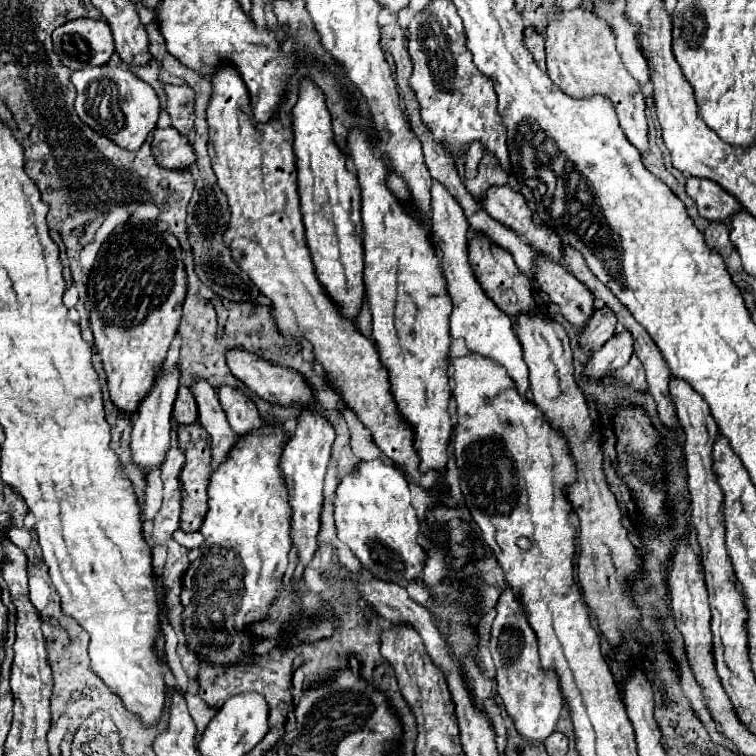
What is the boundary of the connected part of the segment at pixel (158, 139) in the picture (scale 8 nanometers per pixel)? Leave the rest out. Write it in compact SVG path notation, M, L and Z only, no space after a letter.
M174 126L154 130L152 152L164 168L188 168L196 162L192 146Z

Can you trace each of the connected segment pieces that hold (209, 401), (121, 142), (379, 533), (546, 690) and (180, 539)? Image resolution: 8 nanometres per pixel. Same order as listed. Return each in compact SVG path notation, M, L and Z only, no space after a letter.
M198 380L192 386L192 394L198 404L198 422L204 426L204 430L210 436L212 462L214 466L220 466L230 456L238 438L228 426L226 414L218 402L216 390L206 380Z
M94 66L94 68L82 68L72 74L72 84L76 86L76 114L84 124L94 128L96 132L108 136L114 140L120 148L126 150L138 150L148 132L156 128L156 120L160 114L160 100L150 84L140 80L130 70L124 70L120 66Z
M382 460L360 462L356 472L342 478L336 488L334 520L336 520L338 538L354 552L354 556L362 562L362 566L366 570L372 572L374 578L378 578L382 582L398 584L402 588L406 588L410 582L422 578L422 572L426 566L426 550L418 544L420 520L418 520L414 506L410 504L410 488L408 488L406 478L392 464L386 464Z
M510 588L504 590L504 594L500 596L496 612L498 614L492 624L490 650L492 650L494 668L496 668L498 694L518 734L530 740L532 744L542 744L556 730L556 722L562 712L558 678L542 670L540 656L538 656L538 640L526 620L526 612L520 600L514 596Z
M176 530L172 536L174 536L174 540L176 540L178 544L186 546L188 550L198 548L198 546L204 542L204 538L202 538L200 532L184 532L184 530Z

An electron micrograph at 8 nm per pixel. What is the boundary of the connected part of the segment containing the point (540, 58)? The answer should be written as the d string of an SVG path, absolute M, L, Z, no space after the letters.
M526 28L524 30L524 44L532 52L538 68L546 70L546 64L544 64L544 36L540 32L536 32L534 28Z

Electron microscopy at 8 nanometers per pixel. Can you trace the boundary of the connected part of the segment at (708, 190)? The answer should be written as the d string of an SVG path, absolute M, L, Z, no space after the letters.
M688 178L686 184L688 196L696 202L698 212L706 220L714 222L726 222L730 220L738 210L742 212L742 204L734 200L728 192L724 192L722 186L714 184L712 180L700 180L700 178Z

